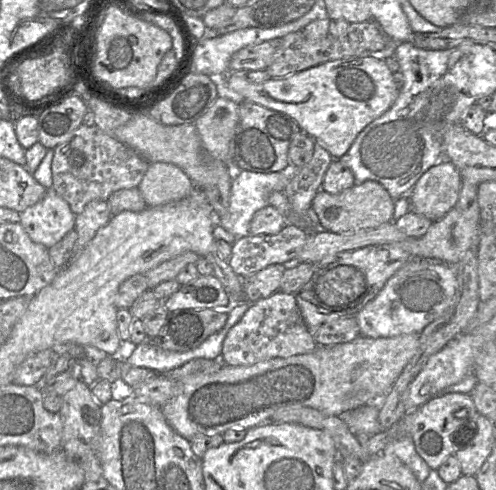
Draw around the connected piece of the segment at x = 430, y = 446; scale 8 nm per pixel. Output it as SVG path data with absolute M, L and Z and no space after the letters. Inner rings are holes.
M442 393L421 407L409 411L405 419L407 435L411 437L417 453L429 468L437 470L457 449L464 448L459 446L462 438L463 442L467 439L463 433L468 428L473 429L473 434L475 433L478 415L479 413L469 394ZM461 409L467 410L467 416L463 419L458 419L455 413Z

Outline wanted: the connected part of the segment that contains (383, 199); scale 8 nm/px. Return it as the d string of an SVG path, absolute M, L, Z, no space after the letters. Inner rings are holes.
M367 180L354 184L338 194L319 190L312 200L311 207L316 212L320 226L332 233L349 233L363 229L376 228L393 220L395 201L387 190L378 182Z

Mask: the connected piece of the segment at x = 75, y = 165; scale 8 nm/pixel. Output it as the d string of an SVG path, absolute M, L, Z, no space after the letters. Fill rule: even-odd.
M80 125L68 140L53 150L52 189L69 204L76 216L91 201L107 203L108 198L119 190L138 188L149 167L146 159L96 125Z

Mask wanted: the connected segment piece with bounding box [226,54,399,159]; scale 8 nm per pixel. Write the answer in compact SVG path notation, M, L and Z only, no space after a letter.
M361 54L353 57L346 57L338 60L324 62L319 65L290 74L285 77L270 78L262 83L249 82L246 79L237 76L237 74L233 72L234 71L229 71L229 66L228 66L228 71L226 71L226 80L227 80L227 85L231 90L239 93L244 100L259 104L268 109L272 109L290 116L292 119L296 121L301 131L305 132L307 135L312 137L315 144L319 144L321 147L326 149L334 159L339 159L348 151L348 149L354 142L357 135L369 123L371 123L373 120L381 116L385 111L387 111L396 100L399 93L399 89L396 87L395 82L393 80L393 73L389 70L384 60L381 59L381 55L375 55L375 54Z

